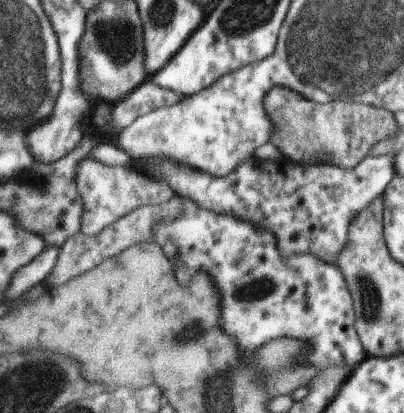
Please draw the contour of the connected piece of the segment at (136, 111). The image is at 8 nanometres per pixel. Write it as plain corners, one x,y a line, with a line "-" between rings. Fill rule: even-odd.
148,78
118,104
114,104
114,120
110,120
110,128
106,128
106,130
122,134
124,128
128,128
138,116
148,114
148,112
158,110
158,108
176,106
184,98
184,94
164,90

